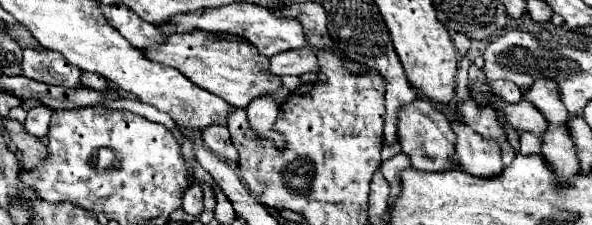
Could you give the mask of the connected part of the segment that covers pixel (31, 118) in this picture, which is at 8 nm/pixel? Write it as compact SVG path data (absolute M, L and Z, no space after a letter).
M37 106L33 110L27 112L27 120L25 120L25 130L37 138L47 136L47 128L49 128L49 118L51 118L51 108L47 106Z

